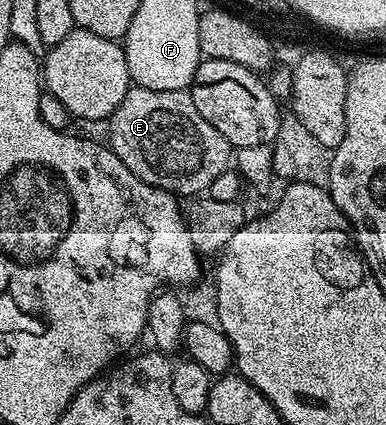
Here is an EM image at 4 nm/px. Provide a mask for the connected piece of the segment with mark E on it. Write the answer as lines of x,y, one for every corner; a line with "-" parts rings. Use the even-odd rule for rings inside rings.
132,86
125,94
121,106
117,106
115,113
109,117
110,124
109,147
117,154
117,158
121,158
121,162
125,162
125,166
129,166
129,170
137,174
137,178
141,178
154,188
174,192
179,198
184,198
183,196
195,198
206,193
213,180
227,170
233,160
231,145
220,132
209,126
209,122
205,122
205,118
201,118
201,114
197,114
197,106
193,106
193,98
187,90
170,92

